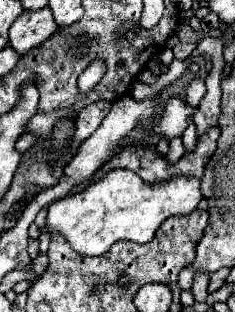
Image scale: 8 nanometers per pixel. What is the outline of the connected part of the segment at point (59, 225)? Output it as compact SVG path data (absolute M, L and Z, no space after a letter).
M113 170L97 184L87 186L77 194L69 194L49 206L47 224L41 234L61 234L75 252L83 256L103 256L117 240L147 244L155 238L161 222L175 214L189 214L203 198L197 178L177 176L163 184L145 184L131 170Z

